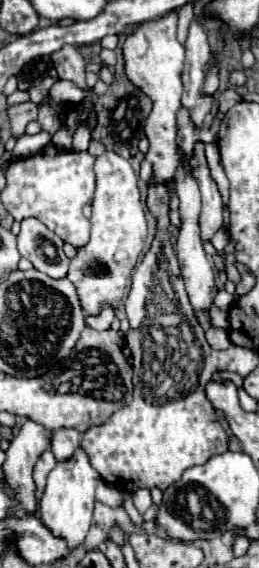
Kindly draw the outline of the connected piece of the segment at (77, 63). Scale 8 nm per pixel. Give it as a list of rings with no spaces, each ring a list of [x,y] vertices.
[[[64,45],[62,49],[54,51],[52,61],[54,61],[54,67],[56,67],[60,79],[70,79],[78,87],[86,89],[84,59],[82,59],[82,55],[78,53],[78,49],[74,45]]]

